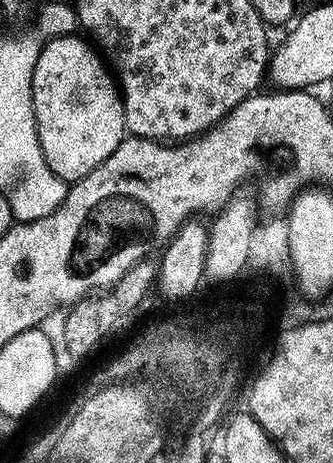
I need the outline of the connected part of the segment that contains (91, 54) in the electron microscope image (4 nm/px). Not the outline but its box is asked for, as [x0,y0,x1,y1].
[32,34,126,182]

